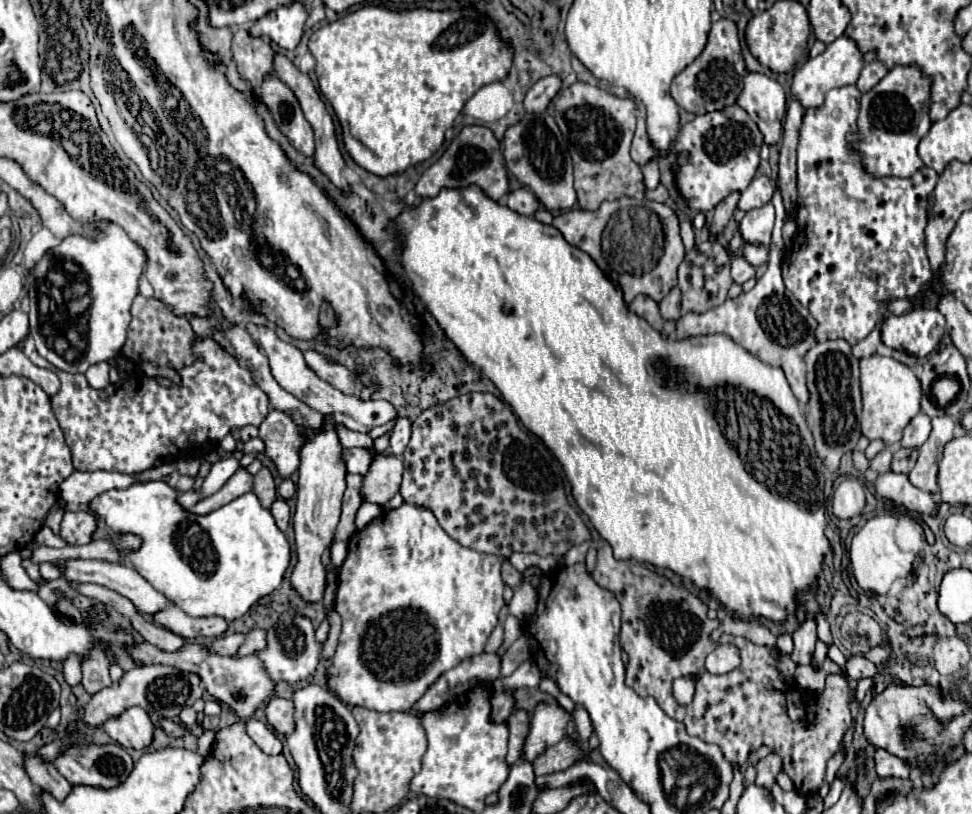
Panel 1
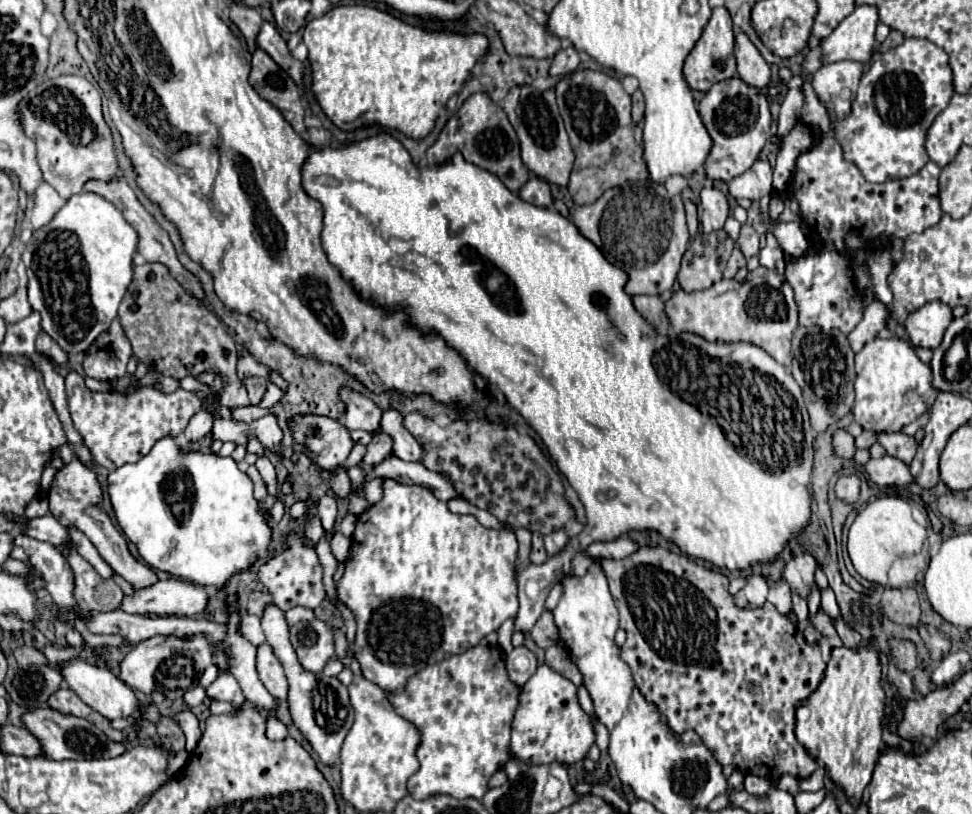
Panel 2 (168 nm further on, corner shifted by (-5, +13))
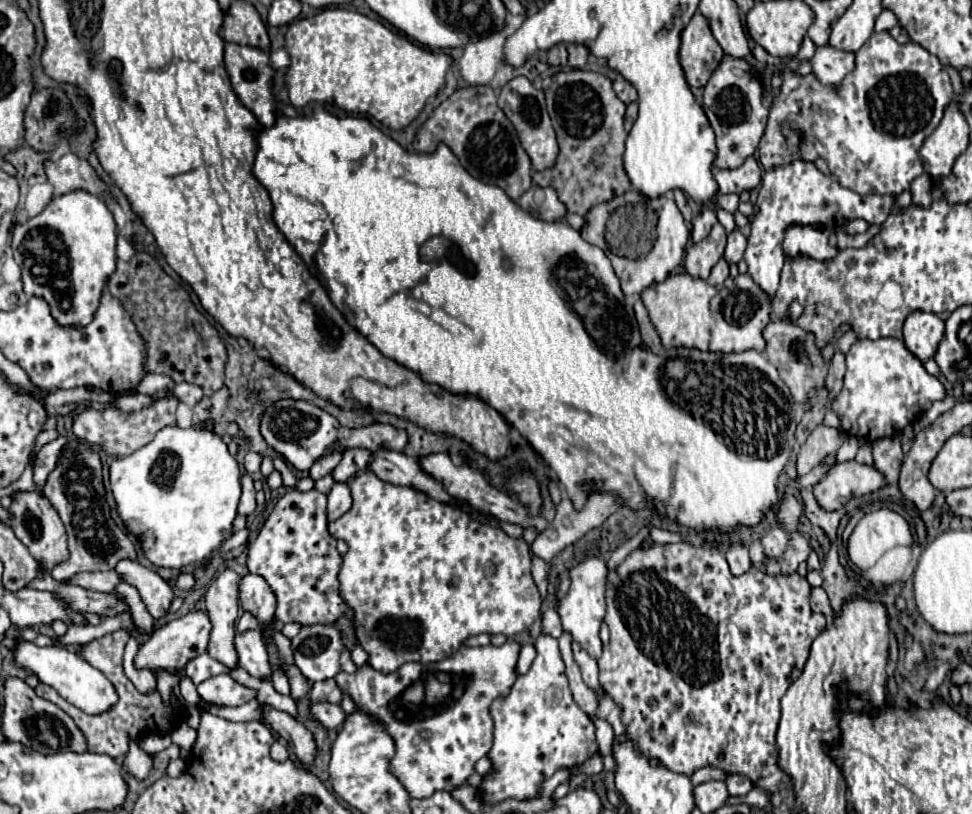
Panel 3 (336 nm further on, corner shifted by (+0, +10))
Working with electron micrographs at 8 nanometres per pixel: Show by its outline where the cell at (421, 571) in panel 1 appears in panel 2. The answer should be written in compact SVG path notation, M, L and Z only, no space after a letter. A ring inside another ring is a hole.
M385 479L383 487L385 487L385 497L379 503L371 505L363 515L357 517L351 551L349 551L349 557L347 557L347 563L345 563L347 567L345 567L345 573L343 573L341 581L335 583L335 587L337 587L339 601L347 605L347 609L353 613L355 623L357 623L353 653L355 653L355 659L359 661L359 665L361 665L363 677L367 681L379 685L387 693L399 693L407 685L407 679L411 675L415 675L415 671L443 661L445 655L459 655L463 651L469 651L471 647L477 647L479 641L485 635L489 635L491 631L497 631L499 625L507 617L517 615L517 609L519 609L517 581L515 581L515 575L513 575L515 559L517 559L517 539L515 539L515 533L511 529L487 529L473 515L455 515L455 513L451 513L447 509L447 505L443 501L435 499L435 495L431 495L431 491L427 491L425 487L409 487L409 485L401 485L393 479Z

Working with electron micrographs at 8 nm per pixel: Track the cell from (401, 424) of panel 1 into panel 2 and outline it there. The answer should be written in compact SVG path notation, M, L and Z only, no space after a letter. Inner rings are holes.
M377 433L373 437L373 441L367 445L367 455L363 457L361 465L363 467L369 467L373 463L379 463L387 455L391 455L391 451L393 451L393 439L387 433Z

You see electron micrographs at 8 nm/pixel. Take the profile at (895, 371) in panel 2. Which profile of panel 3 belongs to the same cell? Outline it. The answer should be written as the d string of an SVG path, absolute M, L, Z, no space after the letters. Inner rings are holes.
M862 338L856 340L846 354L844 388L832 402L832 410L840 418L846 434L854 434L866 442L886 436L898 436L908 424L924 414L932 402L944 400L942 382L924 370L924 364L906 350L898 338Z

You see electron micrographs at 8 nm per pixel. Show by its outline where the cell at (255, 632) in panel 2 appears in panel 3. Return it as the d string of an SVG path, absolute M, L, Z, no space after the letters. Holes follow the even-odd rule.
M244 612L236 622L238 632L246 632L246 630L252 630L252 628L258 628L258 626L260 626L260 622L250 612Z

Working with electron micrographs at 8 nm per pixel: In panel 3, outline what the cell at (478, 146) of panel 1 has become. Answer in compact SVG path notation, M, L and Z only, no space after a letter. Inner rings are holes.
M490 86L458 88L452 96L434 108L430 118L416 132L414 150L432 152L438 142L444 142L456 154L468 174L486 184L500 186L514 202L518 202L518 198L532 184L530 158L524 152L512 122L498 108L496 94Z

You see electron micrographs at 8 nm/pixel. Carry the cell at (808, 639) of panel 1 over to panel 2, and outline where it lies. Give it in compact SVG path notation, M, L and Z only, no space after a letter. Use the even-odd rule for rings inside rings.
M811 555L793 557L783 569L783 577L789 583L791 593L799 595L801 599L807 599L807 595L815 585L815 569L817 569L817 563Z

